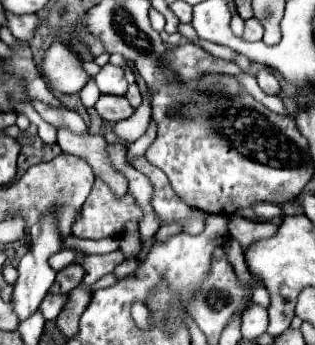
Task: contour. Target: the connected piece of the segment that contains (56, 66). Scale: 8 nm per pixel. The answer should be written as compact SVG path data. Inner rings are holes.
M60 41L44 53L40 69L50 89L60 93L78 93L90 79L80 67L80 57Z

